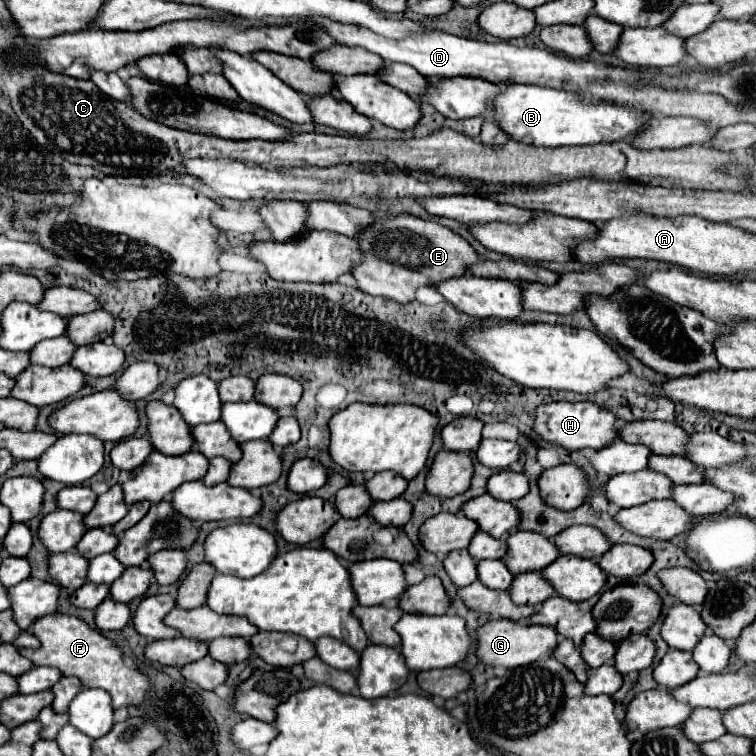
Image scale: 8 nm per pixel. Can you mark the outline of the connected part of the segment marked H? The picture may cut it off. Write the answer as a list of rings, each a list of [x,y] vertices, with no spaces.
[[[551,402],[551,404],[545,404],[545,406],[539,406],[537,412],[535,412],[535,424],[533,424],[533,430],[553,442],[553,444],[559,444],[567,450],[583,450],[583,448],[593,448],[593,450],[601,450],[601,446],[609,446],[609,442],[617,440],[619,438],[619,432],[621,432],[621,420],[593,404],[593,402]]]

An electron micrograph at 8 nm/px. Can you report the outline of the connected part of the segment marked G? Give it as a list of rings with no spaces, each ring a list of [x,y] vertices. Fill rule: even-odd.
[[[491,620],[477,630],[477,636],[479,636],[479,650],[477,650],[479,660],[489,666],[505,666],[505,668],[525,666],[529,662],[535,662],[537,658],[551,656],[559,644],[559,634],[551,626],[535,626],[521,622],[517,624],[513,620]]]

